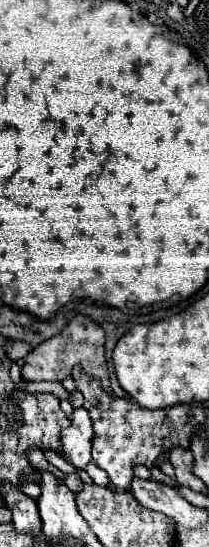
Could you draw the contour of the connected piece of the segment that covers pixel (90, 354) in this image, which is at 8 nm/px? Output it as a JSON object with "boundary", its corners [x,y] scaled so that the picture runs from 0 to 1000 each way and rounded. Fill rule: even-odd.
{"boundary":[[[368,574],[301,600],[292,611],[187,629],[120,654],[120,669],[100,673],[100,684],[110,684],[120,695],[273,695],[273,698],[301,698],[311,691],[340,687],[349,669],[388,669],[445,691],[474,691],[493,698],[493,709],[522,713],[522,676],[512,676],[512,658],[502,658],[502,607],[455,585],[435,585],[407,574]]]}

